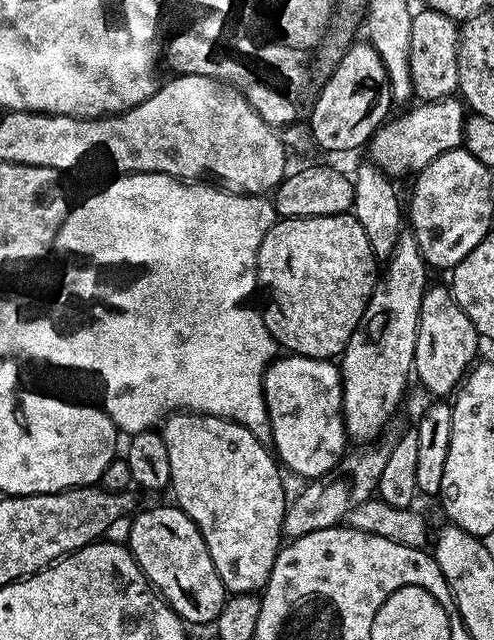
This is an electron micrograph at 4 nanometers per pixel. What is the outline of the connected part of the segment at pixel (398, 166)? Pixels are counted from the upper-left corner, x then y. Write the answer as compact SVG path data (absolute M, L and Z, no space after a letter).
M461 98L432 99L414 106L418 107L404 112L399 119L391 118L383 123L370 138L369 162L380 168L385 175L399 177L398 175L406 175L409 171L417 173L432 161L436 161L440 153L456 151L462 147L462 134L468 111Z

